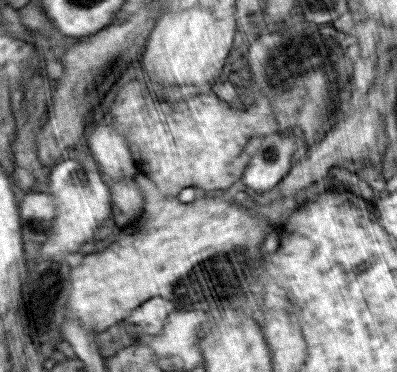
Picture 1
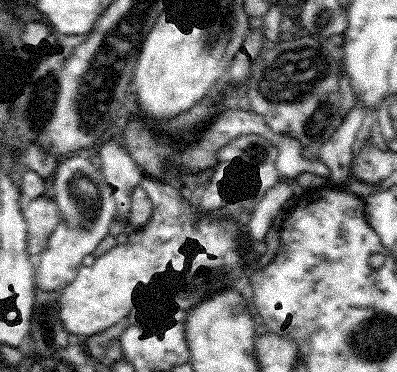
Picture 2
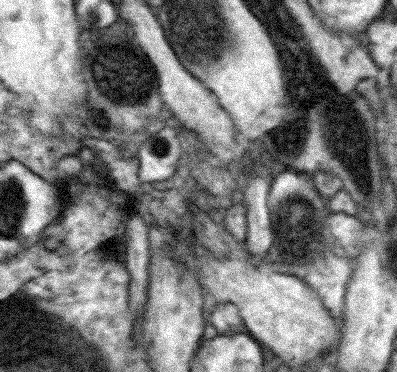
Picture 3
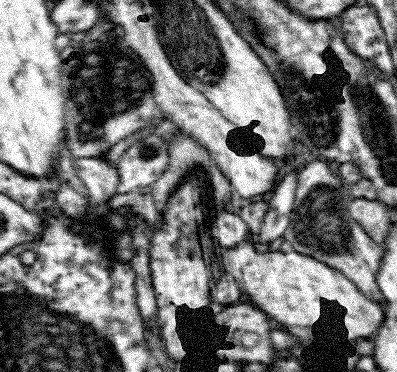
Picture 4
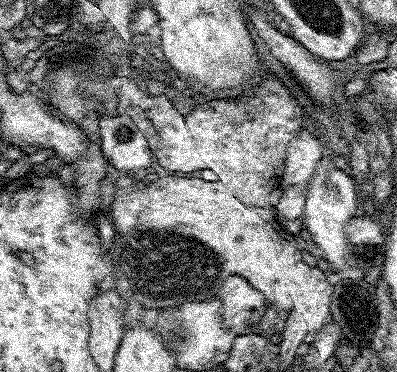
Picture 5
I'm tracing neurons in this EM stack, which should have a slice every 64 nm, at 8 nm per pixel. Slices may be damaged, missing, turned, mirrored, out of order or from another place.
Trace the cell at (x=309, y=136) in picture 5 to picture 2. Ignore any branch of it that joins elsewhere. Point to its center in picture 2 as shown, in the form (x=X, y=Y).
(x=120, y=172)

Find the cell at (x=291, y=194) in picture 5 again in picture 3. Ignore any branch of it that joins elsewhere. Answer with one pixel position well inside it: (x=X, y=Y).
(x=235, y=223)

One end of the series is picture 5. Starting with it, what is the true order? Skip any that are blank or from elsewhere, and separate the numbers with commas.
5, 1, 2, 3, 4

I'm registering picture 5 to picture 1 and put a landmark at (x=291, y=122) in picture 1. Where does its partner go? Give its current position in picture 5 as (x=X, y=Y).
(x=101, y=108)

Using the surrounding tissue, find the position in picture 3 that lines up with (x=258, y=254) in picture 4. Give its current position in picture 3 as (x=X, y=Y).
(x=248, y=274)

